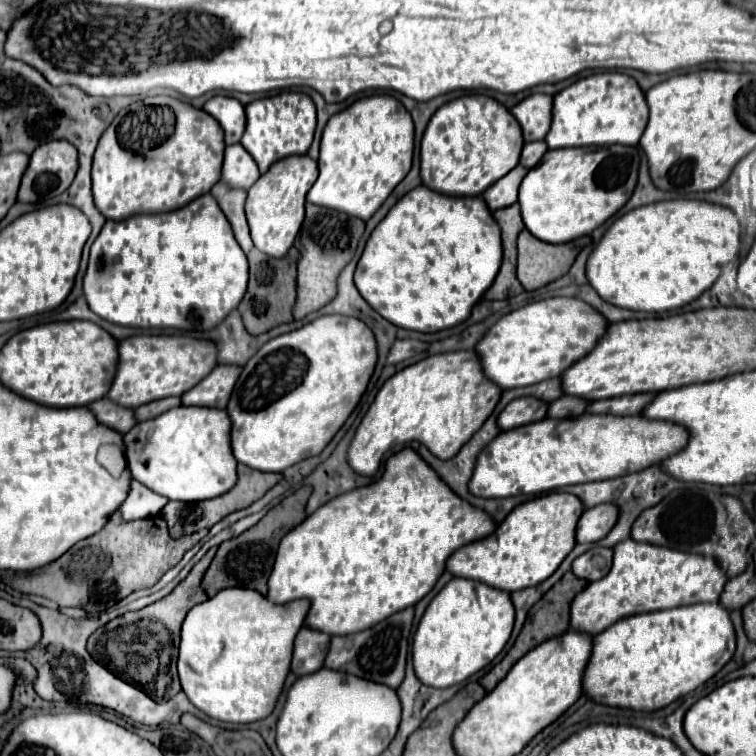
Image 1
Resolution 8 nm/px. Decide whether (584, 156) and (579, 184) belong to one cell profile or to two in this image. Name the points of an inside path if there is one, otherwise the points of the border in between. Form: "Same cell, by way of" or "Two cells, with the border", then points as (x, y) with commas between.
Same cell, by way of (587, 165), (579, 183)

